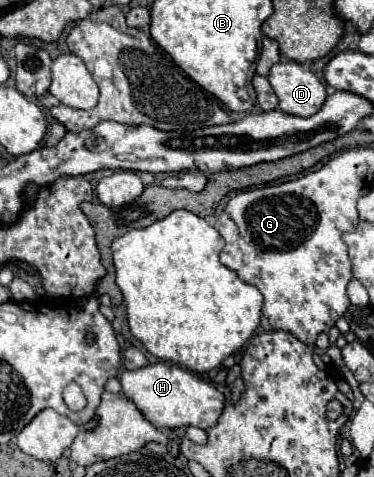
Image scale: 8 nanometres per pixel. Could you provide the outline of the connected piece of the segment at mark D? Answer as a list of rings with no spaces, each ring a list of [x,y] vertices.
[[[282,59],[270,69],[268,81],[278,95],[280,109],[290,115],[310,117],[326,101],[326,87],[312,71],[304,69],[296,61]]]

